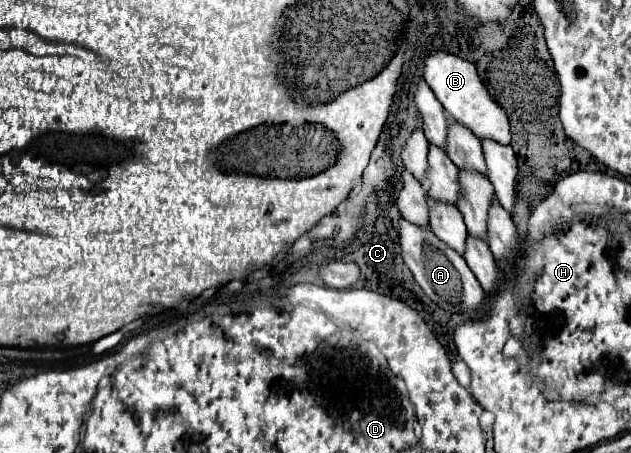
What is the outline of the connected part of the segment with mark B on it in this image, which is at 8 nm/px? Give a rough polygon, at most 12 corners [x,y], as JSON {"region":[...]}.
{"region":[[436,52],[424,80],[480,140],[510,144],[506,112],[476,66]]}

